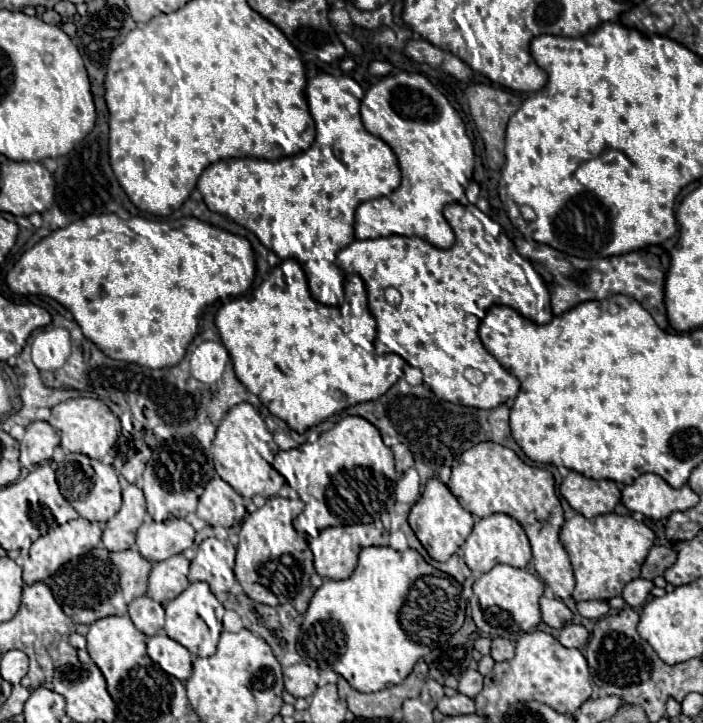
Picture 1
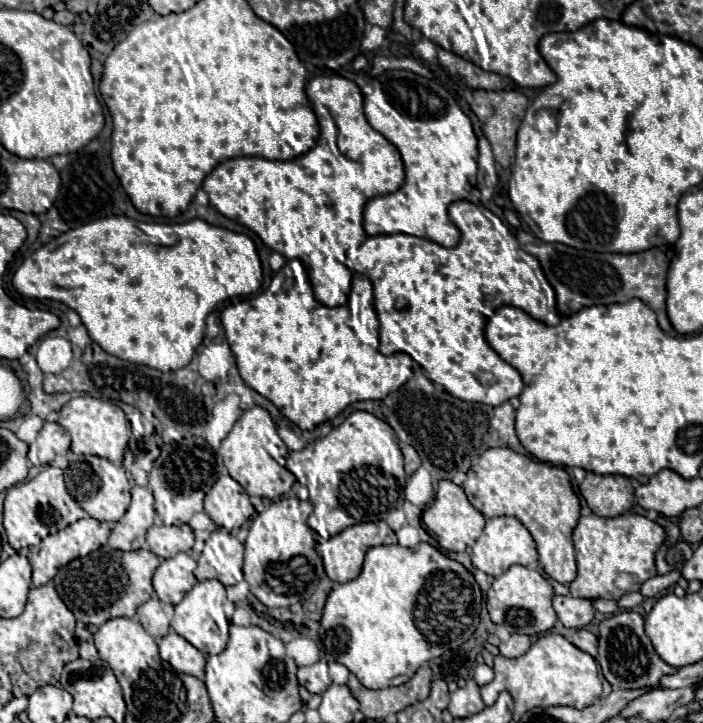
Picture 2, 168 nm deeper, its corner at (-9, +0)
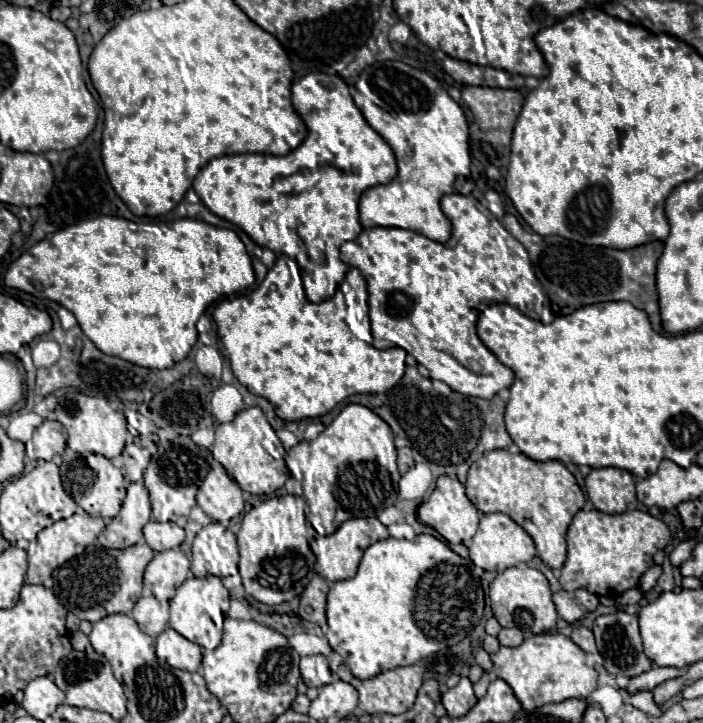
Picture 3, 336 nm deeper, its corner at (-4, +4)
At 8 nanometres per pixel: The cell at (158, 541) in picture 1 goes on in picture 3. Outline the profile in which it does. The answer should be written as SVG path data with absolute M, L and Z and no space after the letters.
M149 522L143 528L143 536L155 552L163 552L179 548L185 540L185 530L175 522Z

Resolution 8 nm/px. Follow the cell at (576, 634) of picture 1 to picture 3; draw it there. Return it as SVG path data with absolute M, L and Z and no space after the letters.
M577 626L577 628L571 632L571 640L573 640L579 648L583 648L585 652L597 652L593 632L591 632L589 628L585 628L585 626Z

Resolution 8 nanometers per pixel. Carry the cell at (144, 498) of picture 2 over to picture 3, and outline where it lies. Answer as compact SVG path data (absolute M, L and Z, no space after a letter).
M141 482L127 484L127 498L119 516L115 516L105 530L95 538L94 546L99 542L101 548L125 549L139 544L143 538L143 526L151 518L149 492Z

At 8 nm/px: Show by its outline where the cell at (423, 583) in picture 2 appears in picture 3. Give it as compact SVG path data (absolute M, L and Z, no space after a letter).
M419 534L415 540L385 538L365 550L353 578L331 586L327 596L329 632L325 636L331 648L343 656L353 676L367 680L385 670L417 664L419 660L461 642L479 624L483 608L485 594L481 580L473 578L467 560L455 554L443 540L431 534Z

